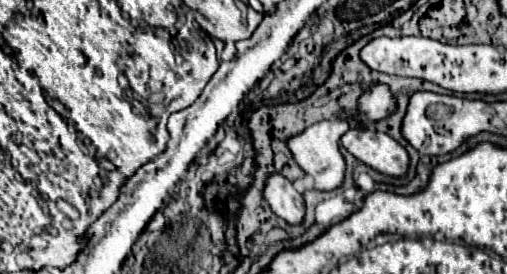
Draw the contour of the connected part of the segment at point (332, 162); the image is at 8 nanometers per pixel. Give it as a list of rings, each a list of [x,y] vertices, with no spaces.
[[[324,120],[318,124],[312,124],[298,136],[290,136],[286,140],[296,164],[308,172],[314,178],[314,188],[316,190],[334,190],[342,184],[344,178],[344,158],[340,154],[340,136],[348,130],[348,124],[344,120]]]

